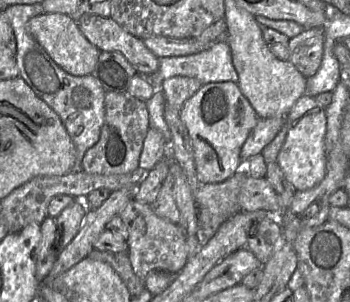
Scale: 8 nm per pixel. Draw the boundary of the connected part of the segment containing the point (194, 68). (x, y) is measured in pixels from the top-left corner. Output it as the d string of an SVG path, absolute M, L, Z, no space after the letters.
M225 39L213 43L208 49L188 56L161 57L158 70L148 79L156 87L174 76L195 78L202 84L234 82L239 76L232 62L230 46Z

